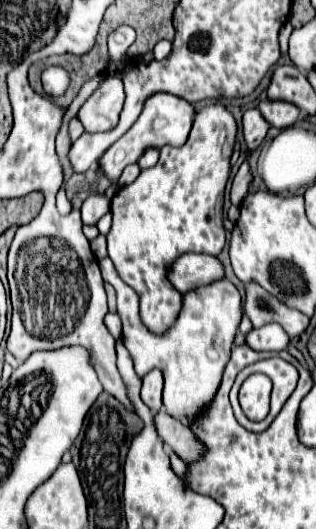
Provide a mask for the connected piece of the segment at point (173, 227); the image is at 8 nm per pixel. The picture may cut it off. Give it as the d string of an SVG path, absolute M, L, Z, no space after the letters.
M222 104L206 106L204 110L200 110L200 112L196 114L192 132L190 132L190 136L188 136L188 140L186 140L184 146L180 146L180 148L172 148L172 146L160 148L160 160L158 160L158 164L152 166L152 168L142 170L140 176L138 176L132 184L122 186L122 188L114 194L114 198L112 198L112 218L114 218L114 220L112 220L112 230L110 230L110 234L108 234L108 256L110 256L110 260L114 262L120 278L122 278L128 286L132 286L134 292L138 294L138 298L140 298L140 316L142 316L144 326L146 326L150 332L158 334L158 336L166 334L166 332L170 330L170 326L174 326L174 322L178 320L178 314L180 314L180 310L182 310L182 296L184 296L184 294L178 292L178 290L174 288L174 284L168 280L168 270L170 270L170 266L172 266L184 252L198 252L198 254L214 254L214 256L218 256L218 254L222 252L224 244L226 244L226 230L224 230L224 192L226 192L226 182L228 182L228 178L230 178L230 156L232 156L232 152L234 152L236 132L238 132L236 120L234 120L234 116L232 116Z

